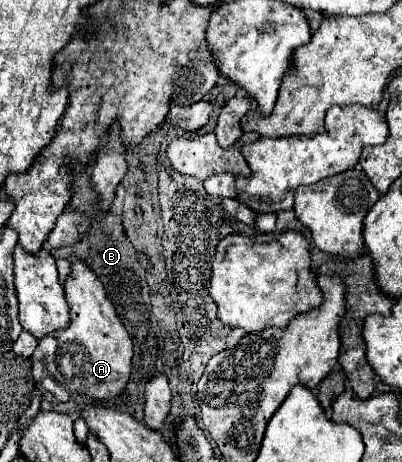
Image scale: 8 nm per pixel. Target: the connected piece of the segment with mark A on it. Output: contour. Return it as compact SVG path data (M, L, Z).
M80 258L70 262L70 274L64 280L64 292L70 306L70 324L60 332L52 332L40 338L34 360L40 360L48 374L58 380L58 386L70 394L82 394L88 398L110 400L124 390L130 378L132 364L132 340L122 322L118 320L114 306L106 298L104 286L96 272Z

